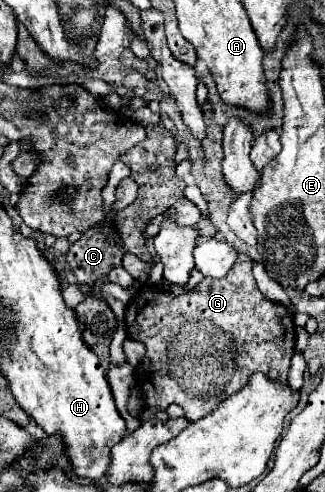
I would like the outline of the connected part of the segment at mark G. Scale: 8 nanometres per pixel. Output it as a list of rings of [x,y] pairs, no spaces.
[[[239,253],[237,263],[223,279],[205,277],[197,287],[183,295],[173,295],[167,291],[155,291],[153,287],[137,295],[125,313],[127,335],[131,339],[143,341],[147,347],[145,359],[139,363],[135,379],[145,397],[145,411],[141,421],[155,417],[159,409],[177,403],[183,407],[187,419],[197,421],[217,407],[217,403],[235,391],[239,391],[255,371],[263,371],[271,379],[287,381],[289,361],[295,351],[295,325],[293,315],[281,303],[267,299],[255,283],[251,257]]]

